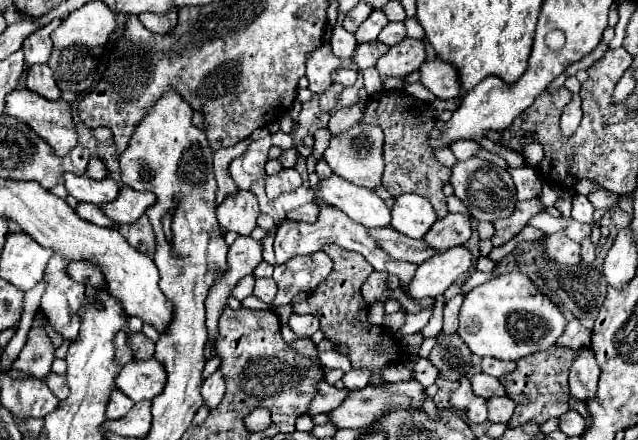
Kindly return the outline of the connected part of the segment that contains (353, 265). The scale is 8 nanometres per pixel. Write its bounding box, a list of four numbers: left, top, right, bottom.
[293,244,407,386]

